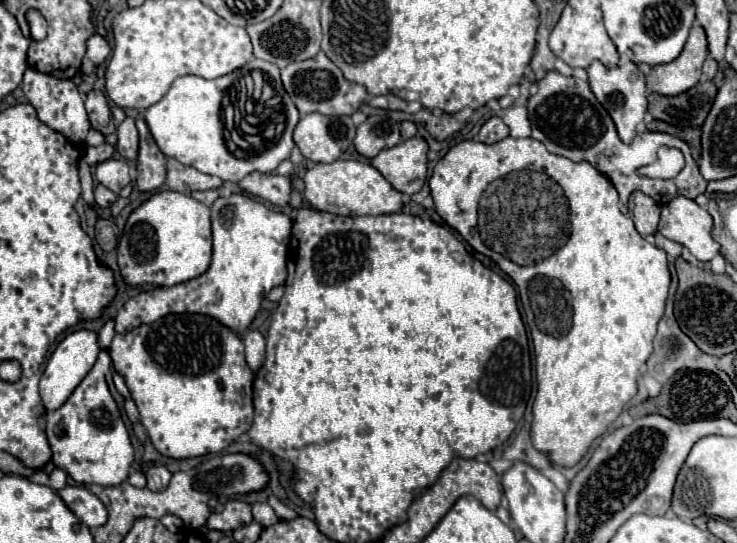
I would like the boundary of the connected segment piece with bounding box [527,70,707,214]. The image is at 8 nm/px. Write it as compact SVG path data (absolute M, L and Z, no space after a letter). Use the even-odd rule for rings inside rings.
M555 70L547 72L545 78L539 80L539 90L529 98L527 110L529 110L529 120L533 126L531 136L535 140L543 142L549 152L565 156L573 162L589 162L601 174L605 174L615 184L615 188L619 192L619 208L623 214L627 214L627 198L635 190L645 192L657 204L663 206L677 196L687 196L693 200L699 194L703 194L707 188L707 182L699 174L697 162L691 158L689 146L683 140L679 140L677 136L663 134L663 132L643 132L643 134L637 134L629 146L623 144L621 138L617 136L617 130L615 130L611 116L597 102L589 84L583 80L563 76ZM659 146L673 146L685 154L685 160L687 160L685 168L671 180L651 180L651 178L639 176L635 172L639 166L655 162Z

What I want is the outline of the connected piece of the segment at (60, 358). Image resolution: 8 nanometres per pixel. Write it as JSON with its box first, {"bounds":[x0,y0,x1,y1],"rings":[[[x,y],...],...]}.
{"bounds":[39,330,99,410],"rings":[[[77,330],[73,334],[69,334],[51,354],[45,372],[41,376],[41,384],[39,384],[39,392],[43,398],[43,404],[47,410],[55,410],[59,406],[63,406],[67,402],[67,396],[71,396],[71,392],[79,386],[79,382],[83,380],[83,376],[87,376],[87,372],[93,368],[95,360],[99,354],[99,344],[97,344],[97,334],[91,330]]]}

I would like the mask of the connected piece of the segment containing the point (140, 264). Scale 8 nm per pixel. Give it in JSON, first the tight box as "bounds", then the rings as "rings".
{"bounds":[117,190,211,286],"rings":[[[173,190],[155,192],[127,218],[117,244],[117,262],[127,284],[173,286],[201,276],[211,264],[209,206]]]}

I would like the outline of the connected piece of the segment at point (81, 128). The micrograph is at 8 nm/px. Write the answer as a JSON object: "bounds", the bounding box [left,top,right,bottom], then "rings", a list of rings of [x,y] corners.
{"bounds":[21,68,89,142],"rings":[[[27,68],[21,88],[29,98],[31,106],[37,110],[37,116],[43,124],[65,134],[71,142],[85,142],[85,136],[89,132],[89,120],[83,106],[83,98],[77,92],[77,86],[73,84],[73,80],[59,80],[55,76],[47,76],[43,72],[35,72],[33,68]]]}

